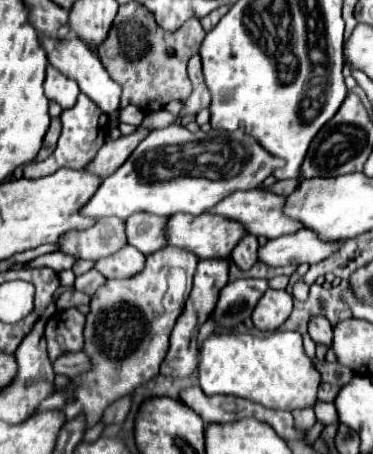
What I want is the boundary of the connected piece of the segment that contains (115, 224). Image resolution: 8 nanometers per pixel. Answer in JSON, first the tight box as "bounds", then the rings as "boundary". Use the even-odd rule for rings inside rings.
{"bounds":[58,218,128,260],"boundary":[[[102,218],[84,232],[68,232],[58,242],[62,252],[84,260],[100,260],[118,252],[124,244],[128,244],[124,220],[116,218]]]}

